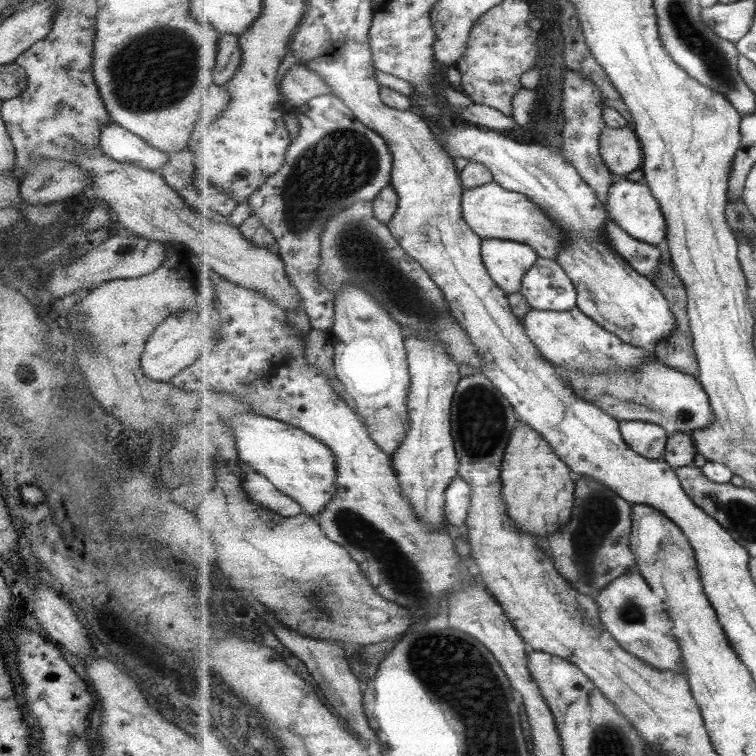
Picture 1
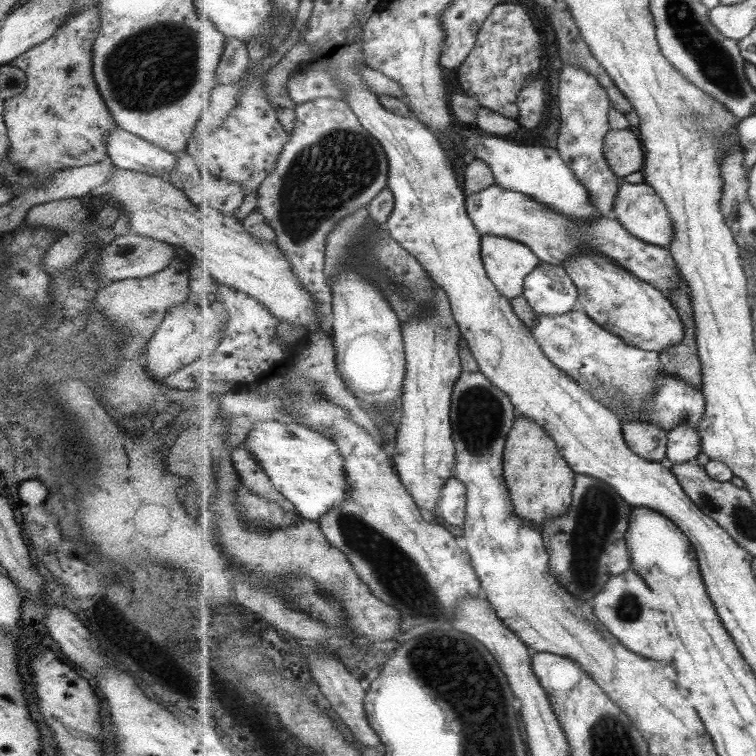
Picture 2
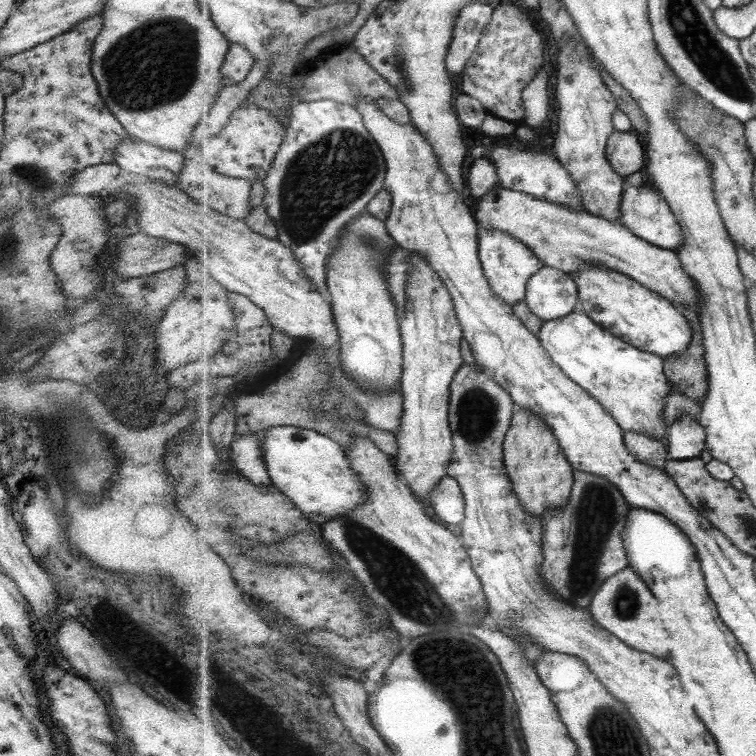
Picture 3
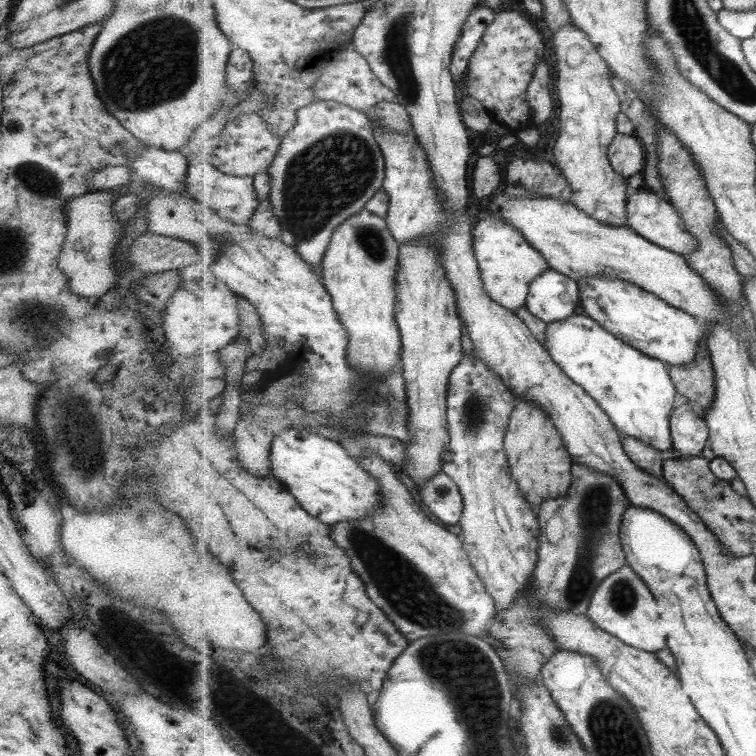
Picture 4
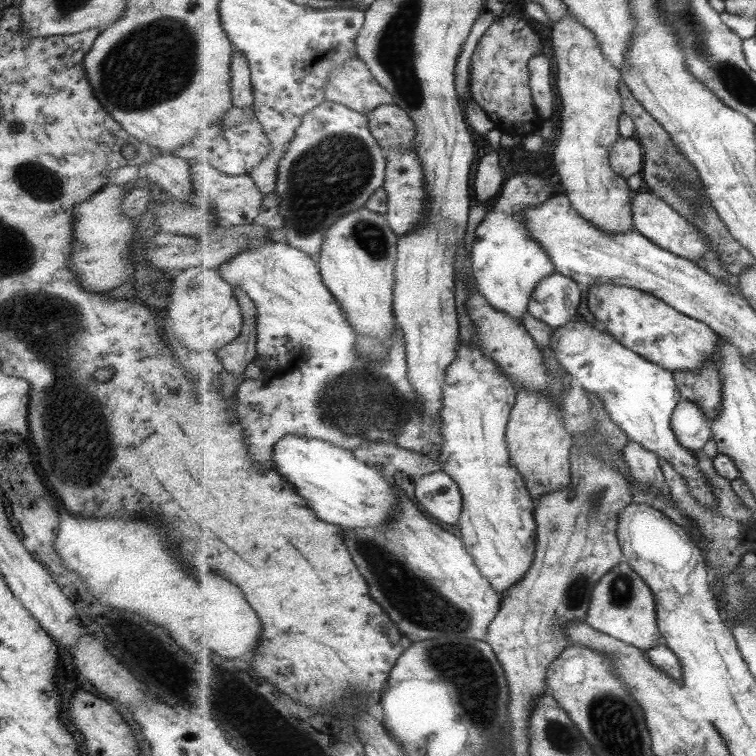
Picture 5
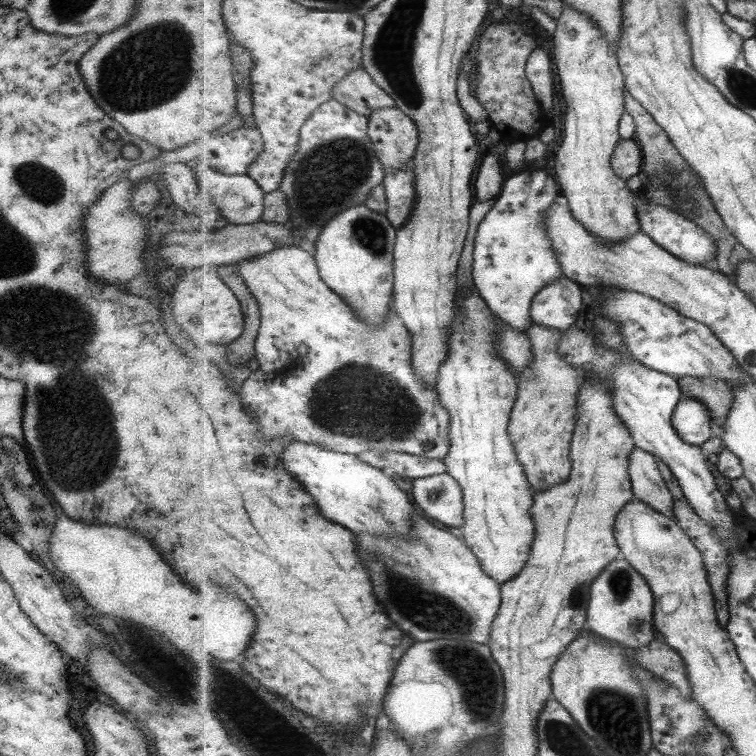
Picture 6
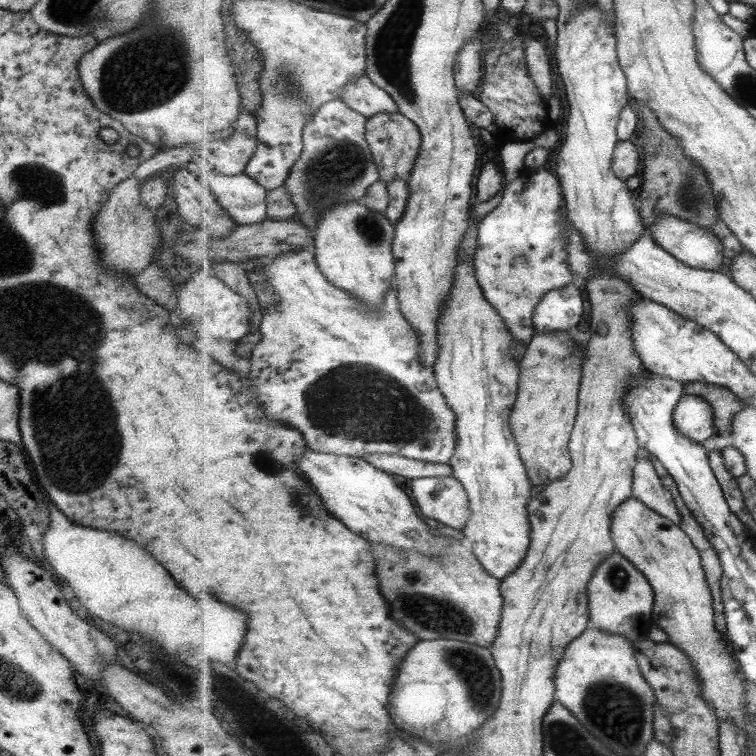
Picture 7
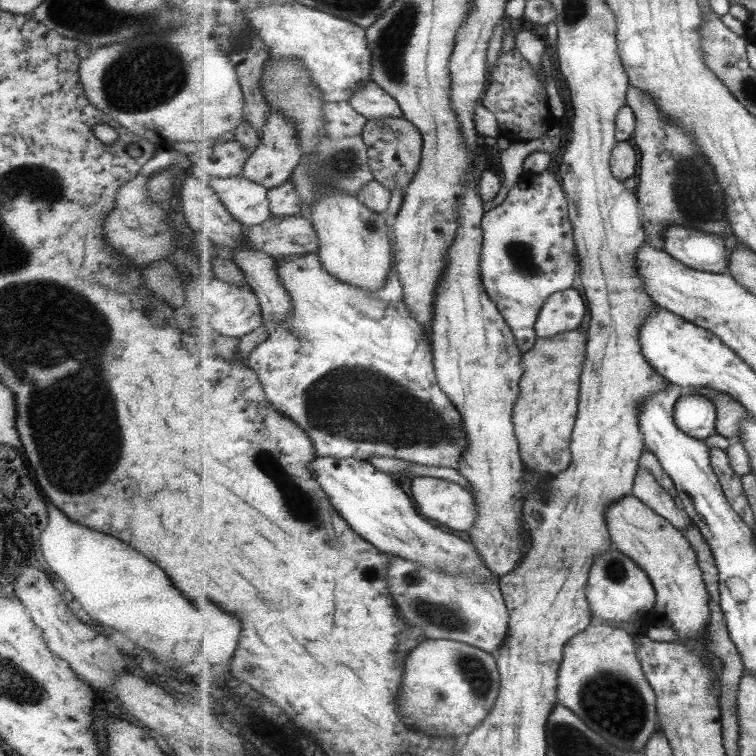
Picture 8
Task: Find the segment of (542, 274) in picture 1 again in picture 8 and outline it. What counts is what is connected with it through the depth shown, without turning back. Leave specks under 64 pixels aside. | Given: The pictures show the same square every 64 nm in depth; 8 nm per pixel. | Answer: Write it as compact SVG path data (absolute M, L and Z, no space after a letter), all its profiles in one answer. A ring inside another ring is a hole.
M573 288L551 295L535 325L538 338L551 338L579 328L587 314L587 306Z

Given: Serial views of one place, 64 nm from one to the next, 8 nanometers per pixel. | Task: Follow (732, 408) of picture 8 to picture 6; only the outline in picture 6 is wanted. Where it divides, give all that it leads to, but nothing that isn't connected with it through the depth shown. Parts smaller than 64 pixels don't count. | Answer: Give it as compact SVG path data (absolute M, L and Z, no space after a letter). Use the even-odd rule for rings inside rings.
M679 377L679 385L683 396L701 400L711 412L714 425L723 428L727 417L731 414L731 405L735 403L735 395L727 381L717 377L697 378Z

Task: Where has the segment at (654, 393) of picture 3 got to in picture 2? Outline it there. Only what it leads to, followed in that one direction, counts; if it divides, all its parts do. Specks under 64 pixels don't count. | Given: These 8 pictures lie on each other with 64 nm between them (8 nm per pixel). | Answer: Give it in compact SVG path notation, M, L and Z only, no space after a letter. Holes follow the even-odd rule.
M571 311L566 315L555 316L537 315L532 332L542 345L543 352L585 389L613 387L622 392L619 404L611 408L621 416L621 420L653 424L647 416L643 416L641 405L648 400L648 394L654 392L654 383L659 379L659 373L663 373L660 353L627 344L622 337L603 328L585 311Z

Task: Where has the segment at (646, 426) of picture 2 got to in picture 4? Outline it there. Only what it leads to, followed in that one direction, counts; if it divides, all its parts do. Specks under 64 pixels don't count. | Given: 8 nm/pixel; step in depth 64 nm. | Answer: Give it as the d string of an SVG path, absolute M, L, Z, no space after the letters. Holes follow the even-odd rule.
M623 434L623 447L626 448L627 455L633 459L635 464L638 464L643 471L655 477L664 477L663 460L666 454L643 442L635 436Z

